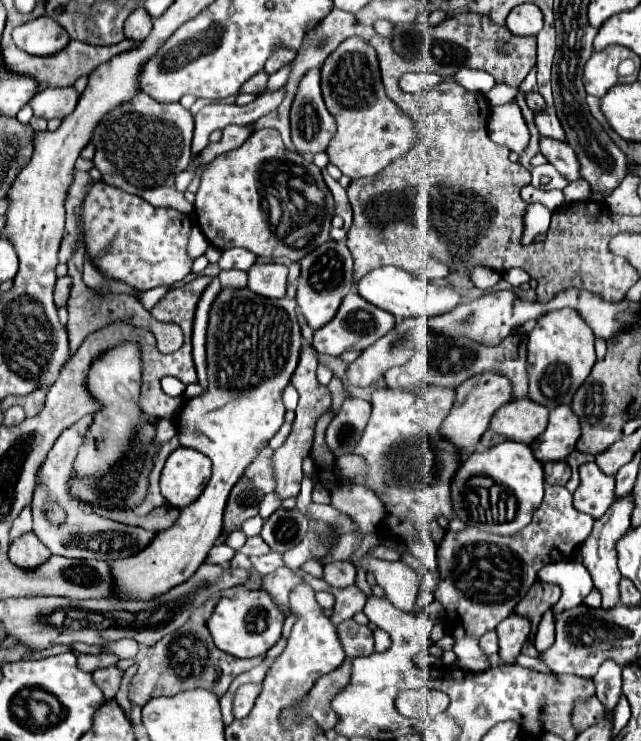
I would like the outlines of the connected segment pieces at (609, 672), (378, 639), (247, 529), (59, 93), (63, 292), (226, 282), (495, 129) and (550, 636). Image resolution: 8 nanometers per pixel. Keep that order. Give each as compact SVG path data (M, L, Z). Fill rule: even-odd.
M604 662L598 670L598 674L594 676L594 684L596 684L596 696L598 700L608 708L614 710L620 694L622 694L622 666L618 666L616 662Z
M380 628L374 630L374 642L376 642L376 646L374 646L376 652L384 652L384 650L388 650L388 646L390 646L388 634L386 634L384 630L380 630Z
M254 516L254 518L250 518L250 520L246 520L244 524L242 524L242 532L246 534L246 536L256 536L256 534L260 534L260 528L262 528L262 518L260 516Z
M70 86L70 88L44 88L38 94L34 94L34 98L28 102L34 116L40 118L66 118L78 102L78 92Z
M64 276L64 278L58 278L56 282L56 288L54 288L54 302L58 308L66 306L68 302L68 296L70 296L70 286L72 286L72 280L70 276Z
M222 270L218 278L220 278L222 286L228 286L228 288L244 288L246 286L246 280L248 280L248 274L244 270Z
M510 100L508 104L500 104L492 108L492 114L488 120L488 136L496 144L504 144L512 152L522 154L522 150L530 140L530 134L516 100Z
M550 608L550 610L547 610L545 612L538 626L534 645L538 651L539 649L548 649L553 645L554 640L555 640L554 619L553 611Z

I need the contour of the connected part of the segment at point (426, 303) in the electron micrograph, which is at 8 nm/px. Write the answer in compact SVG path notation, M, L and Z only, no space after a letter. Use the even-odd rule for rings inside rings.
M382 266L382 268L368 272L364 278L360 278L356 282L356 292L370 304L394 314L398 320L412 318L412 316L420 316L420 318L438 316L438 314L452 310L460 302L456 290L452 286L436 286L436 284L424 282L396 266Z

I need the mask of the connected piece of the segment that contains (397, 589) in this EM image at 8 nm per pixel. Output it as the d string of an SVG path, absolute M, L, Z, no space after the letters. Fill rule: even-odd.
M374 534L364 536L360 548L350 558L352 564L360 564L368 572L374 572L376 582L384 588L386 598L390 598L390 602L396 608L400 608L404 612L414 612L416 598L420 592L420 584L422 584L420 574L400 560L398 562L386 562L386 560L370 558L366 554L370 548L370 542L374 542Z

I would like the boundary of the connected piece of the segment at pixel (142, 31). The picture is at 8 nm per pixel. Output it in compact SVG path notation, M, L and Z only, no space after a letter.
M144 8L134 10L124 22L124 34L128 40L134 40L134 42L144 40L150 34L150 30L152 30L152 18Z

